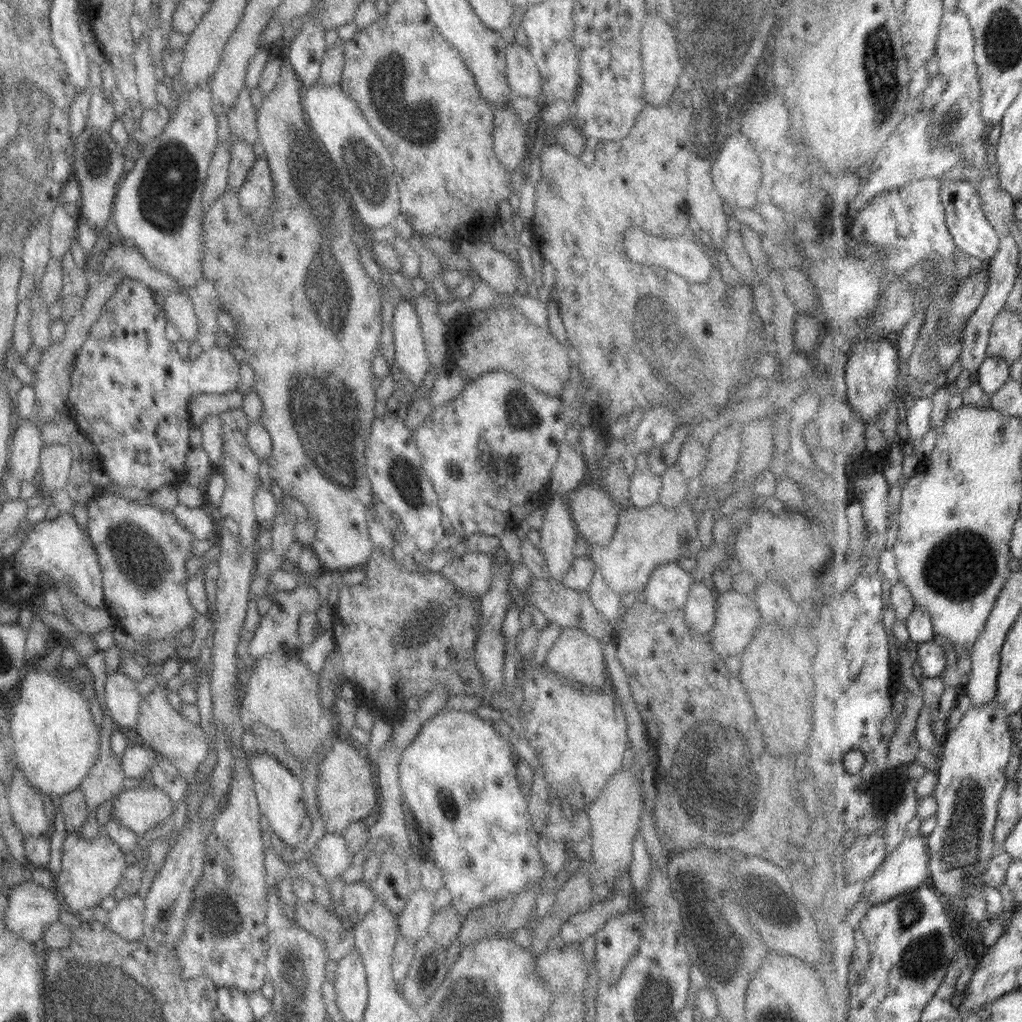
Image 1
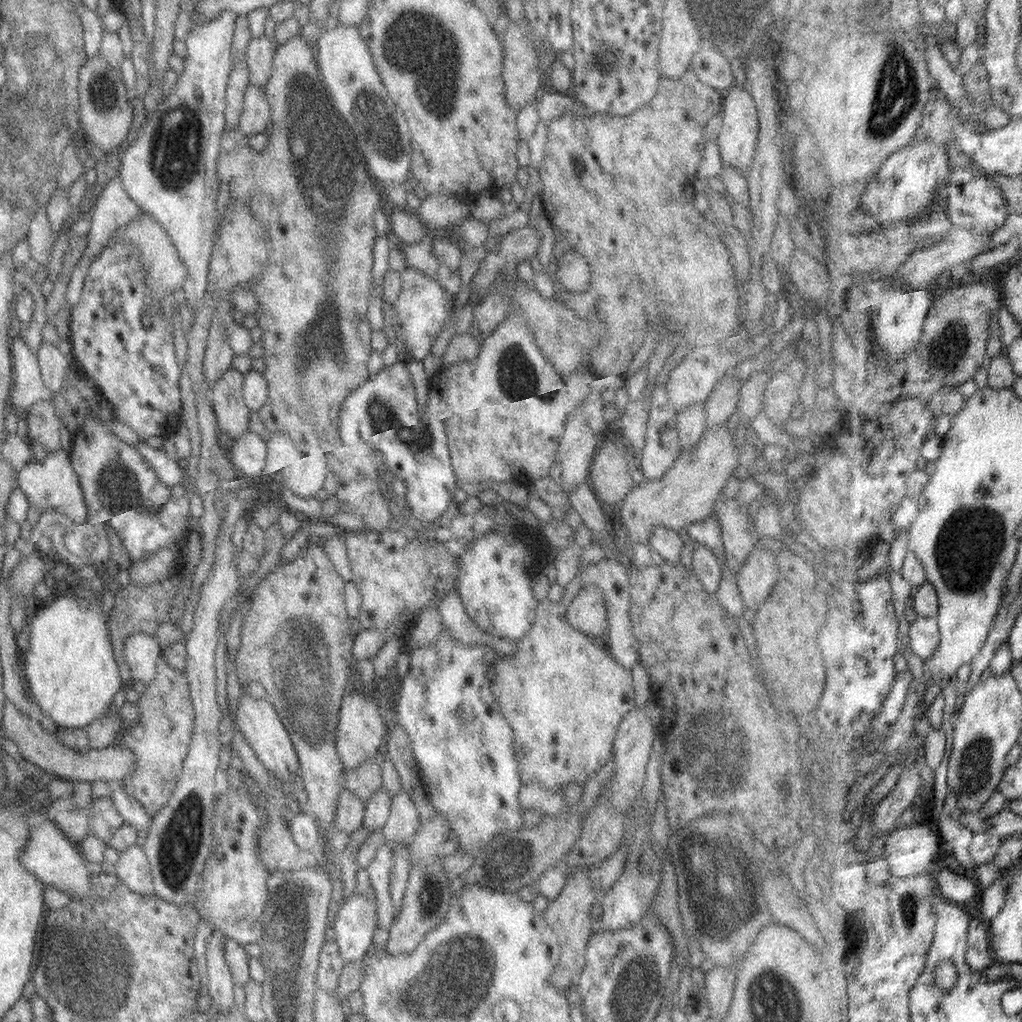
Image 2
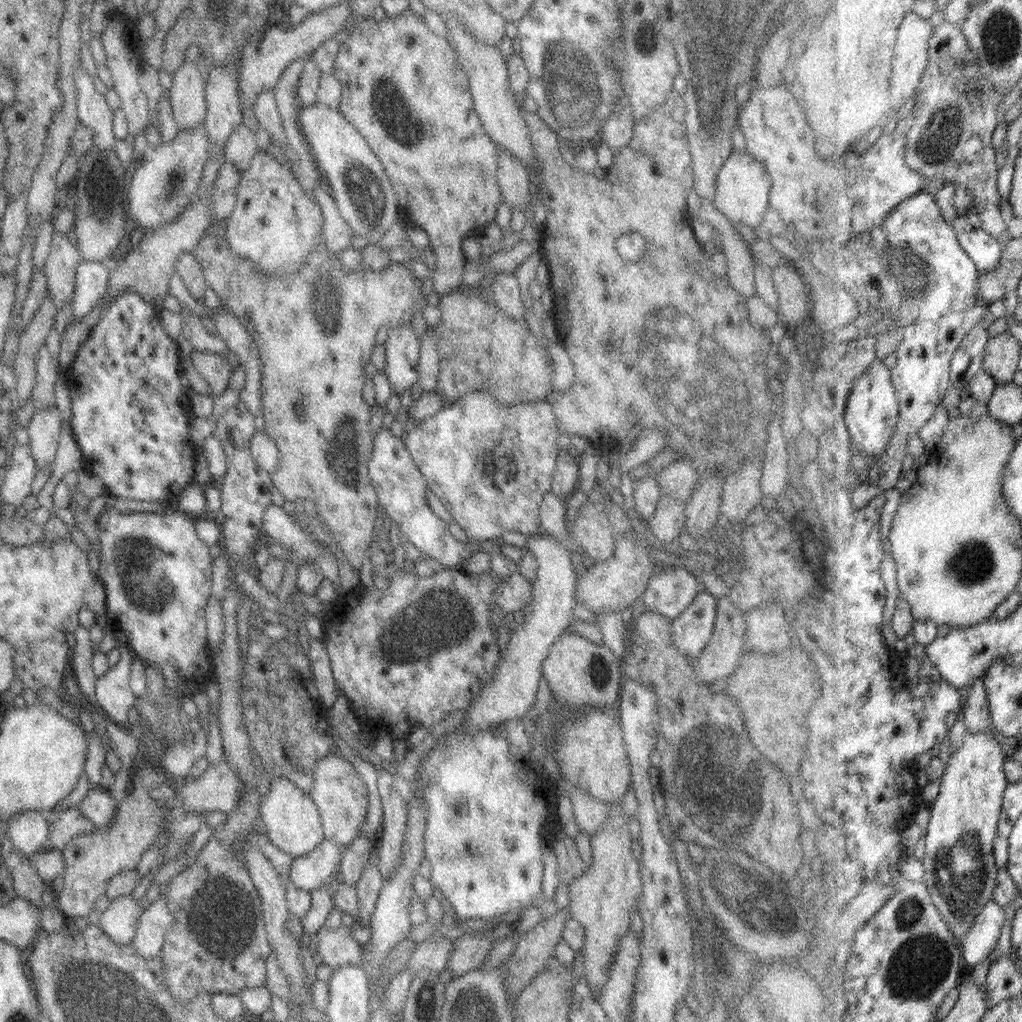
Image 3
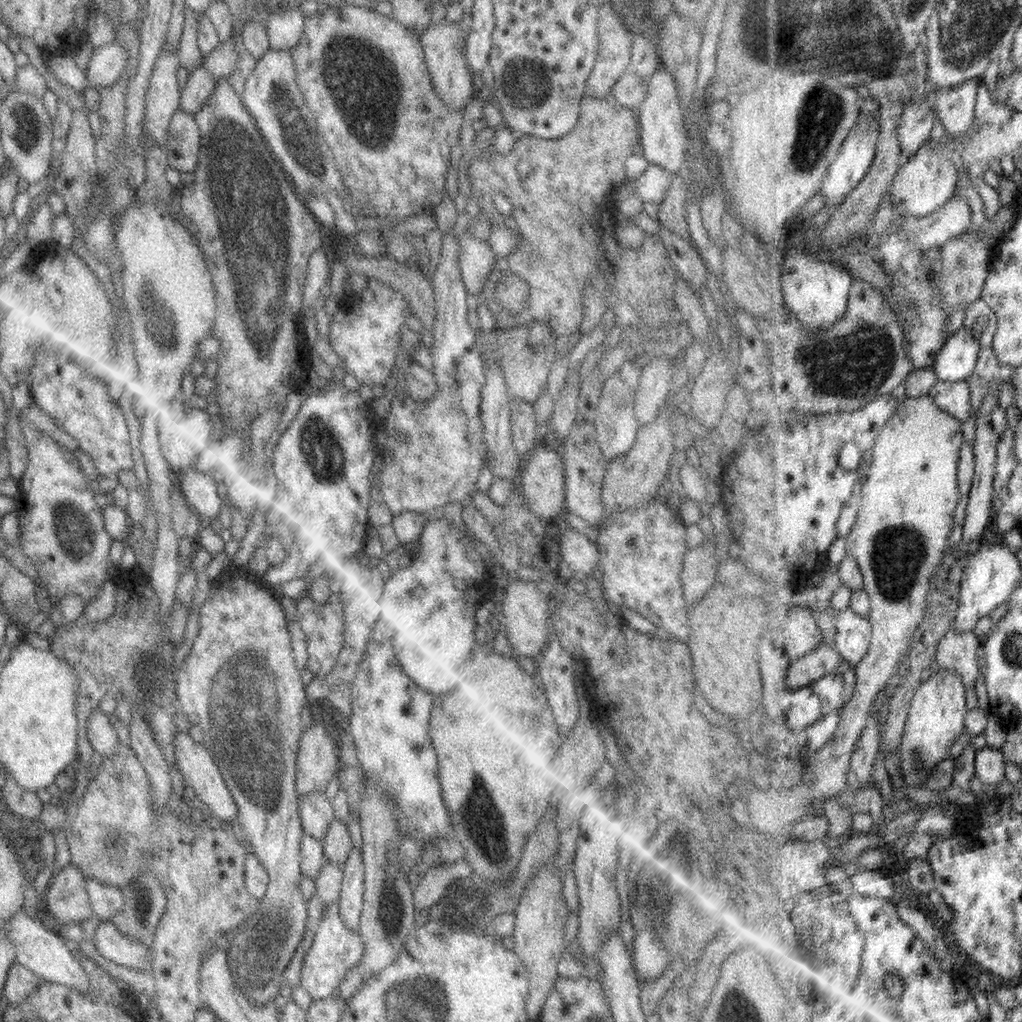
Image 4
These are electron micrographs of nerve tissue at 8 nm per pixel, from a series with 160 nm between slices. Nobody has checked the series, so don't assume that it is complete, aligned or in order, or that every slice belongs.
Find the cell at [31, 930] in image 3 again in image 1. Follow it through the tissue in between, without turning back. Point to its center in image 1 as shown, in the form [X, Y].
[28, 909]

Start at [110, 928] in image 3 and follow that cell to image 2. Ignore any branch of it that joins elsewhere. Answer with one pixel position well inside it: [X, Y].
[131, 869]

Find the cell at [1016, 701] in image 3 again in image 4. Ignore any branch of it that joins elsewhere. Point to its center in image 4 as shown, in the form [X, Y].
[993, 575]

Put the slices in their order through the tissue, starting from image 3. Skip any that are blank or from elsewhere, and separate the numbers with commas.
3, 1, 2, 4

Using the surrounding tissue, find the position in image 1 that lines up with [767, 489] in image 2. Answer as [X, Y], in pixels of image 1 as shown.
[752, 512]

